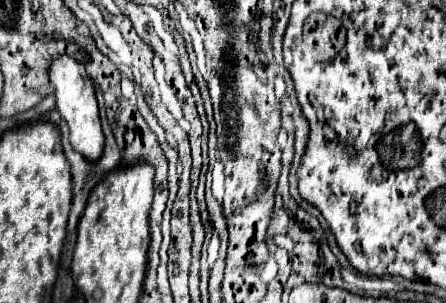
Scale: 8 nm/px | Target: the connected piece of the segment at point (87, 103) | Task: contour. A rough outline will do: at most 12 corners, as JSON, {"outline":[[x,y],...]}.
{"outline":[[84,64],[48,66],[72,148],[96,162],[104,148],[94,84]]}

